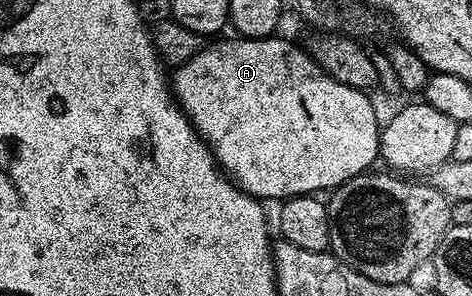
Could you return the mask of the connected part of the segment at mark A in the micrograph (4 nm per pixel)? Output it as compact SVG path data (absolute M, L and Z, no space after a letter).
M234 37L235 39L223 39L220 43L204 45L199 52L185 65L174 68L169 79L169 86L173 92L173 98L178 106L183 108L191 124L195 126L195 131L201 139L207 142L207 148L214 155L216 163L219 164L220 171L235 184L236 187L246 193L254 195L260 201L276 199L282 201L291 198L292 195L315 195L316 193L330 192L332 189L347 183L353 177L370 172L371 167L380 158L379 154L379 132L381 130L381 119L375 116L375 107L371 104L371 99L366 90L341 85L332 75L327 74L314 58L306 50L294 47L287 39L280 37L268 37L266 39L245 39Z

